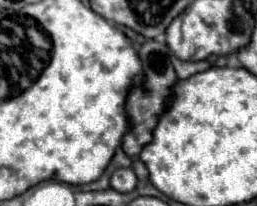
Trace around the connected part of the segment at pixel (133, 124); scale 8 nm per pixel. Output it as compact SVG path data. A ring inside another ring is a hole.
M146 40L140 48L138 48L138 56L142 60L142 84L136 88L130 88L128 98L126 98L126 114L128 114L128 122L130 122L130 130L124 136L122 148L128 156L138 156L142 146L148 144L152 140L152 128L160 116L160 112L164 110L164 100L166 96L170 96L170 88L172 84L178 80L176 70L172 66L172 54L168 50L168 46L162 40Z

